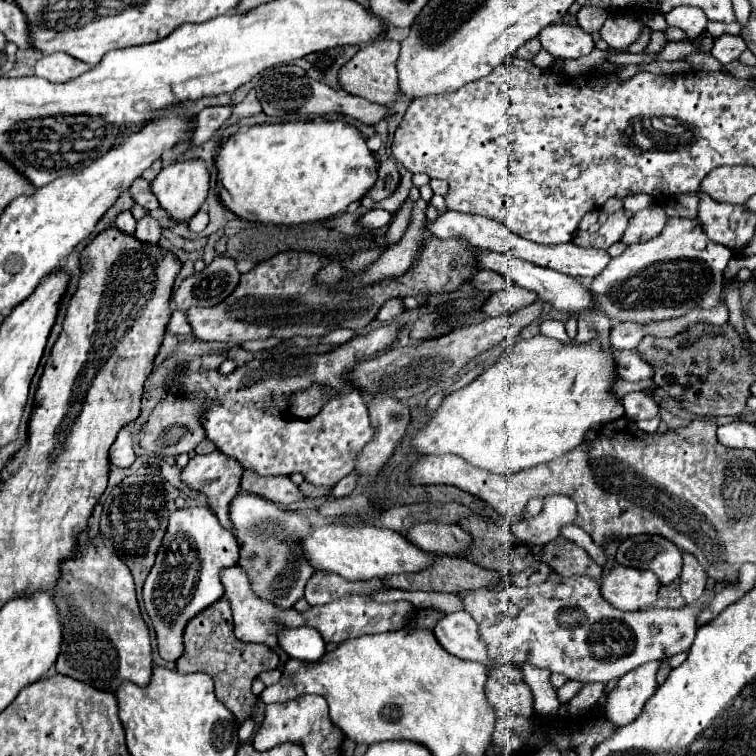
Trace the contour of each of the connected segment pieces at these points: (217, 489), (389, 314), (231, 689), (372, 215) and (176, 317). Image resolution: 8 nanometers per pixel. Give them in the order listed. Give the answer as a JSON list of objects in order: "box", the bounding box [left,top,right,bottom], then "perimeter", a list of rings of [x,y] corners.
[{"box":[182,450,244,534],"perimeter":[[[214,450],[206,456],[194,456],[190,458],[188,466],[182,470],[182,480],[198,490],[198,492],[204,492],[204,496],[208,498],[208,504],[214,508],[214,514],[218,516],[220,524],[230,530],[232,534],[236,534],[234,526],[232,526],[232,520],[230,520],[230,514],[228,514],[228,508],[230,508],[230,502],[232,498],[238,494],[238,488],[240,488],[240,478],[244,474],[244,468],[240,466],[240,462],[236,462],[234,458],[228,458],[226,454],[222,454],[220,450]]]},{"box":[376,300,404,322],"perimeter":[[[388,300],[388,302],[380,308],[376,320],[380,320],[380,322],[390,322],[390,320],[394,320],[402,310],[404,310],[402,300]]]},{"box":[176,598,278,722],"perimeter":[[[220,598],[216,604],[194,616],[184,630],[184,654],[178,658],[176,668],[180,674],[204,672],[216,684],[216,698],[236,716],[238,722],[250,718],[256,704],[256,696],[250,686],[254,678],[264,670],[274,670],[278,666],[278,656],[264,644],[246,644],[234,638],[232,632],[232,612],[230,602]]]},{"box":[360,210,392,228],"perimeter":[[[370,210],[360,218],[360,224],[364,228],[384,228],[392,222],[392,214],[386,210]]]},{"box":[166,310,192,336],"perimeter":[[[174,310],[166,332],[168,332],[168,334],[174,334],[174,336],[188,336],[188,334],[192,332],[192,328],[190,328],[190,324],[188,324],[188,320],[186,320],[186,314],[180,312],[180,310]]]}]

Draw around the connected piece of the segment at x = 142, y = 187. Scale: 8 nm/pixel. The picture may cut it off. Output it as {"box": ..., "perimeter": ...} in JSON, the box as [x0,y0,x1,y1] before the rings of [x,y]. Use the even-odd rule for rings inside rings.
{"box":[130,178,160,212],"perimeter":[[[144,178],[136,180],[132,186],[130,186],[130,194],[134,198],[134,202],[138,202],[142,208],[146,208],[148,212],[150,210],[160,210],[160,204],[156,200],[156,196],[152,194],[150,190],[150,182],[146,182]]]}

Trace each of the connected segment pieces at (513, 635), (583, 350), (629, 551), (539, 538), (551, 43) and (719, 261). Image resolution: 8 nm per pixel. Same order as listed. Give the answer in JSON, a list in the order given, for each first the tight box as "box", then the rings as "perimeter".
[{"box":[460,576,714,684],"perimeter":[[[580,576],[580,578],[560,578],[560,580],[548,580],[538,586],[528,588],[514,588],[508,586],[500,592],[480,588],[474,592],[464,592],[460,598],[464,602],[466,612],[472,614],[472,618],[480,626],[480,636],[488,644],[488,656],[496,656],[496,660],[502,664],[522,664],[530,662],[532,666],[564,674],[568,680],[580,680],[584,684],[600,682],[608,684],[610,680],[622,678],[632,668],[650,662],[650,660],[662,660],[670,658],[680,652],[688,652],[694,634],[696,634],[696,616],[700,610],[712,600],[714,592],[704,590],[702,598],[696,604],[682,606],[682,608],[646,608],[636,612],[622,612],[612,608],[600,594],[600,586],[594,578]]]},{"box":[412,336,624,474],"perimeter":[[[532,336],[528,340],[520,340],[474,382],[444,398],[440,408],[432,414],[430,422],[412,440],[412,450],[418,454],[452,452],[476,468],[498,474],[522,472],[574,450],[596,424],[624,416],[624,406],[612,392],[618,378],[620,376],[616,370],[614,350],[604,350],[600,340],[584,344],[574,340],[564,344],[548,336]]]},{"box":[616,536,682,586],"perimeter":[[[634,536],[620,544],[616,562],[652,570],[662,586],[672,584],[682,570],[682,552],[662,536]]]},{"box":[512,496,576,546],"perimeter":[[[566,496],[544,498],[544,508],[534,518],[522,518],[512,524],[512,534],[524,544],[546,546],[556,540],[564,524],[572,524],[576,518],[576,504]]]},{"box":[540,24,594,58],"perimeter":[[[552,24],[546,26],[540,34],[542,48],[556,58],[580,58],[588,56],[594,50],[594,40],[580,26]]]},{"box":[590,220,732,326],"perimeter":[[[666,220],[664,230],[642,244],[628,246],[620,256],[592,280],[590,290],[596,294],[596,308],[612,322],[636,322],[640,326],[680,318],[694,308],[712,310],[722,304],[724,268],[732,258],[724,246],[708,242],[696,220]]]}]

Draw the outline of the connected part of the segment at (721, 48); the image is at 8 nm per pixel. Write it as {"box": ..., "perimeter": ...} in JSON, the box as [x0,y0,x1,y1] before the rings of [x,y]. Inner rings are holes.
{"box":[712,34,746,62],"perimeter":[[[722,34],[714,40],[714,48],[712,48],[712,56],[722,62],[734,62],[740,58],[740,54],[746,50],[746,42],[740,36],[732,36],[732,34]]]}

